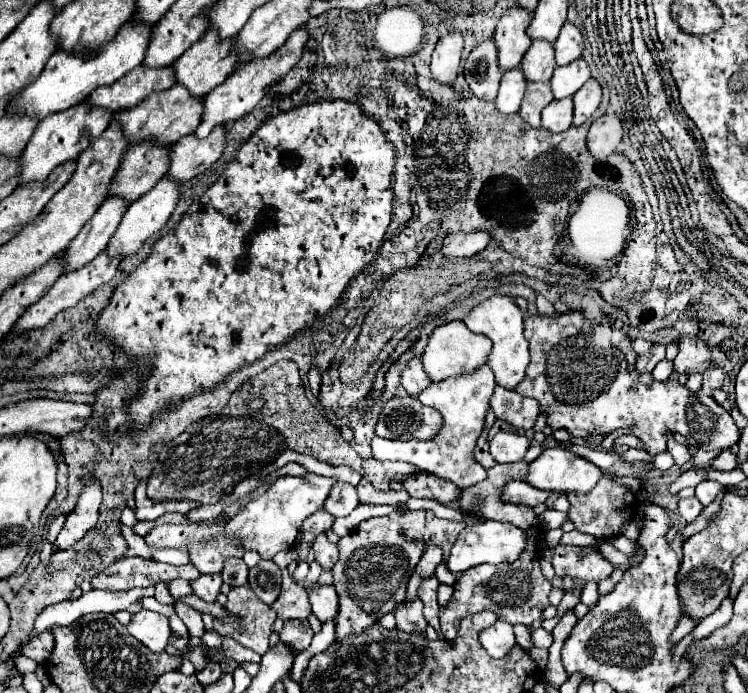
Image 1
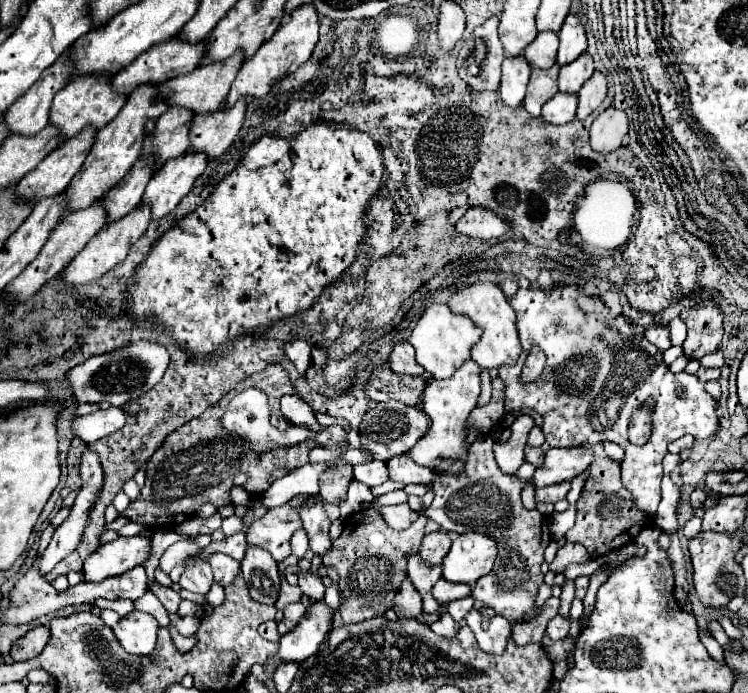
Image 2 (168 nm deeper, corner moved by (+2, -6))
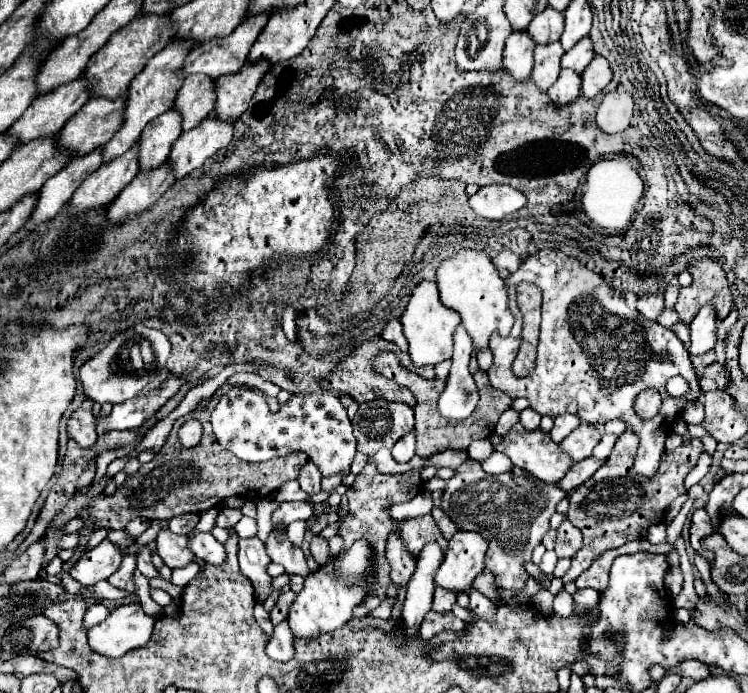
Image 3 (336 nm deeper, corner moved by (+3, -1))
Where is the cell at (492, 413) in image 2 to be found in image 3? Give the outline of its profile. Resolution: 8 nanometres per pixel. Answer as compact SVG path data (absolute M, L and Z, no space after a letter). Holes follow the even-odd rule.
M381 353L379 359L377 359L377 363L375 363L375 369L383 377L393 379L395 383L405 386L415 395L415 399L417 399L417 403L413 407L413 411L415 411L415 437L417 437L417 449L415 451L421 457L429 457L429 455L441 453L445 449L465 451L475 439L487 439L495 431L493 427L497 425L497 419L501 417L501 413L505 409L509 409L511 403L513 403L513 399L509 395L505 395L499 389L495 389L493 385L489 385L489 377L485 375L485 371L477 371L473 375L475 377L475 383L479 387L479 403L477 403L477 409L465 421L449 421L449 419L443 419L437 413L437 399L439 399L439 393L441 393L445 381L439 381L439 379L423 379L417 373L407 371L393 353Z

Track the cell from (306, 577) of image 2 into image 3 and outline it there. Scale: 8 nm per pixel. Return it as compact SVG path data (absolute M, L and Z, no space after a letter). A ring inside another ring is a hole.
M271 533L269 539L265 541L267 555L271 557L273 563L279 563L285 567L285 573L309 577L311 569L307 567L307 557L299 547L293 547L287 535L275 535Z

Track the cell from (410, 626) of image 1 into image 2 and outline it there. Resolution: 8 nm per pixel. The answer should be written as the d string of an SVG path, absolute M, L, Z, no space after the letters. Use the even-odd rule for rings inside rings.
M408 578L402 582L400 590L394 596L394 610L396 610L398 618L420 618L422 616L420 594Z

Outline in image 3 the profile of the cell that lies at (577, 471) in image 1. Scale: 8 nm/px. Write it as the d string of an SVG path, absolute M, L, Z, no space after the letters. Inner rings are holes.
M581 423L571 435L567 435L567 437L559 443L559 447L561 447L561 451L565 451L573 461L583 461L583 459L587 459L587 457L591 455L593 447L599 443L599 439L601 439L601 435L599 435L599 431L597 431L595 427Z

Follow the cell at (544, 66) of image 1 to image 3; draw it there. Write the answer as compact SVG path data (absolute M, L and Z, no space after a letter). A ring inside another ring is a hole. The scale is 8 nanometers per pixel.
M547 7L543 13L533 17L527 27L527 33L537 45L549 45L551 41L559 41L563 33L563 13L557 13Z

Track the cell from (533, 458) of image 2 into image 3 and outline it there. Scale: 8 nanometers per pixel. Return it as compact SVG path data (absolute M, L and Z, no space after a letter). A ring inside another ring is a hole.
M521 423L511 427L503 441L495 445L495 451L505 453L513 465L533 473L545 483L559 481L573 465L573 461L561 453L559 445L553 443L549 435L541 433L539 429L527 431L521 427Z

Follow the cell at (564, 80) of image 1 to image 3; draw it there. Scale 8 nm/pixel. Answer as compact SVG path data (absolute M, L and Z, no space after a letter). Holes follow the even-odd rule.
M583 37L571 51L567 51L561 57L561 67L563 69L573 69L575 73L581 75L585 71L585 67L591 63L593 57L595 57L595 53L593 53L591 39L589 37Z

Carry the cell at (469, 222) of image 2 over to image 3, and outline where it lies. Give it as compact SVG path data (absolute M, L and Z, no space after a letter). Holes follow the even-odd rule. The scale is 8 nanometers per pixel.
M509 185L481 187L473 197L469 197L469 205L475 215L489 221L503 221L505 217L517 213L525 203L525 195Z

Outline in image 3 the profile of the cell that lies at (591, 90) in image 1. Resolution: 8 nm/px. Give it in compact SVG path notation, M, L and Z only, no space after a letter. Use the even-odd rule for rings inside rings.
M595 55L595 59L591 61L591 65L581 73L583 85L581 85L581 95L583 97L597 97L611 81L611 67L607 63L607 59Z

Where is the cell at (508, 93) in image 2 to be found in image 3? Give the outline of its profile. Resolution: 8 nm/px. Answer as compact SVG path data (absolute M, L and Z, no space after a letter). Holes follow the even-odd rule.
M513 31L507 37L503 51L503 69L515 81L525 81L533 71L533 49L535 43L525 31Z

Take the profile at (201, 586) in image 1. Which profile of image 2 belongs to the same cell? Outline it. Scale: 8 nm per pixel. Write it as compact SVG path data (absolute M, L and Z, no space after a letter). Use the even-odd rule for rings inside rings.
M186 558L186 570L180 576L180 586L184 590L206 594L210 590L212 582L214 582L214 578L212 578L212 570L210 570L208 562Z

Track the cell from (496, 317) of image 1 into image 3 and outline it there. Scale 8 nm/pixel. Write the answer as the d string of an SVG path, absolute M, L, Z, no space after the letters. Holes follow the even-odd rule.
M463 249L455 257L443 261L437 269L437 287L441 291L441 303L461 315L461 323L465 325L465 331L473 341L475 353L489 347L489 337L493 333L499 333L501 337L507 337L511 333L513 315L509 309L505 283L483 251Z

